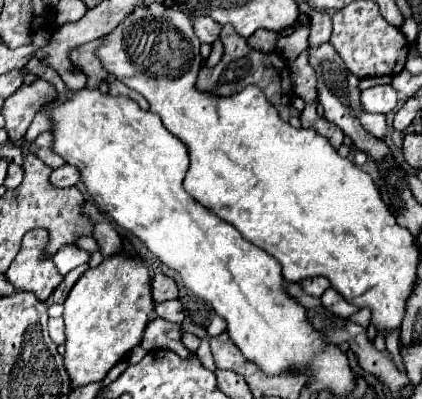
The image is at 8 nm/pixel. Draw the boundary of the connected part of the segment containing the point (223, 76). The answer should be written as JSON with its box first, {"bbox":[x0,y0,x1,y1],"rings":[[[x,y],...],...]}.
{"bbox":[196,24,292,122],"rings":[[[230,24],[222,26],[220,40],[224,44],[224,56],[222,56],[222,60],[216,68],[200,70],[198,80],[196,80],[196,88],[202,90],[202,92],[216,94],[216,96],[230,96],[230,94],[240,92],[248,84],[254,84],[254,86],[262,88],[264,96],[278,110],[280,118],[284,122],[288,122],[290,120],[290,102],[292,102],[292,82],[290,82],[288,64],[276,52],[264,54],[264,52],[258,52],[258,50],[252,50],[246,44],[246,38],[238,36],[238,32],[234,32],[234,26],[230,26]]]}

